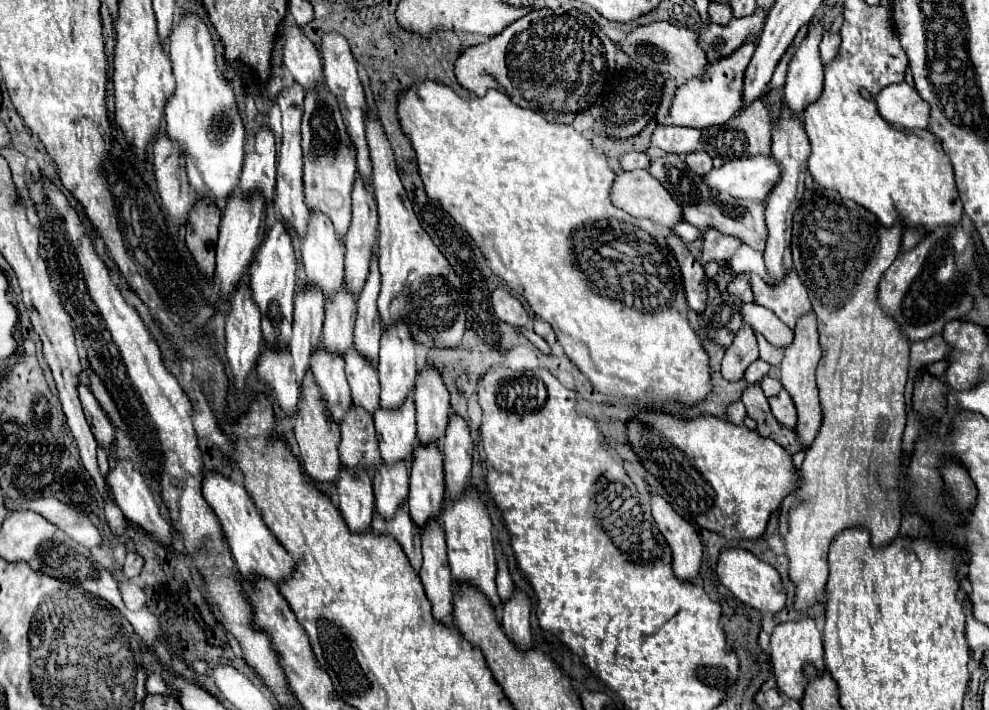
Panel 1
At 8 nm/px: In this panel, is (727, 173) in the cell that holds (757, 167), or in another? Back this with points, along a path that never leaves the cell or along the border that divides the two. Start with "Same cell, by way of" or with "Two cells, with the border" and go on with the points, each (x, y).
Same cell, by way of (741, 168)

